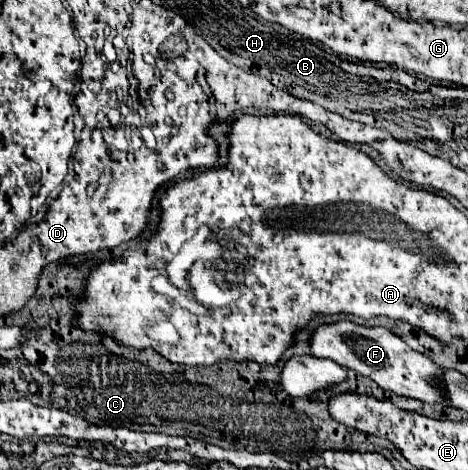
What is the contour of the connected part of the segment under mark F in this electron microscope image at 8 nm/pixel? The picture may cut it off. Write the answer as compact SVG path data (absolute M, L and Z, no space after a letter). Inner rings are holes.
M347 320L319 326L311 338L311 352L319 358L331 358L341 366L375 380L383 390L391 390L407 398L417 398L427 404L451 406L449 400L443 396L443 390L445 390L443 372L445 370L433 364L425 354L411 350L399 336L395 336L393 332L385 328L357 326ZM435 380L439 384L433 384Z

